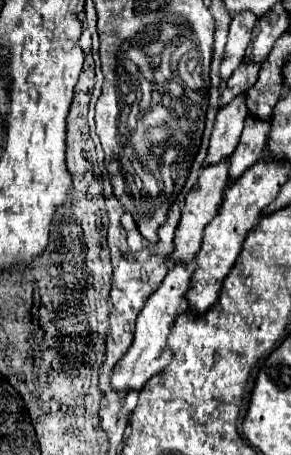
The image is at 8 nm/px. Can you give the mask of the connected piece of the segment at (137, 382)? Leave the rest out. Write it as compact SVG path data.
M175 264L165 280L161 282L161 286L149 296L149 300L145 302L145 308L141 310L141 314L137 316L137 328L135 328L135 340L133 346L129 348L129 352L121 358L121 362L117 364L113 378L111 378L111 386L117 392L129 392L129 390L141 390L145 386L145 382L155 376L157 372L161 372L165 368L165 364L171 362L171 346L169 346L169 334L171 334L171 326L175 322L177 312L185 306L185 292L191 286L191 272L187 270L187 264Z

